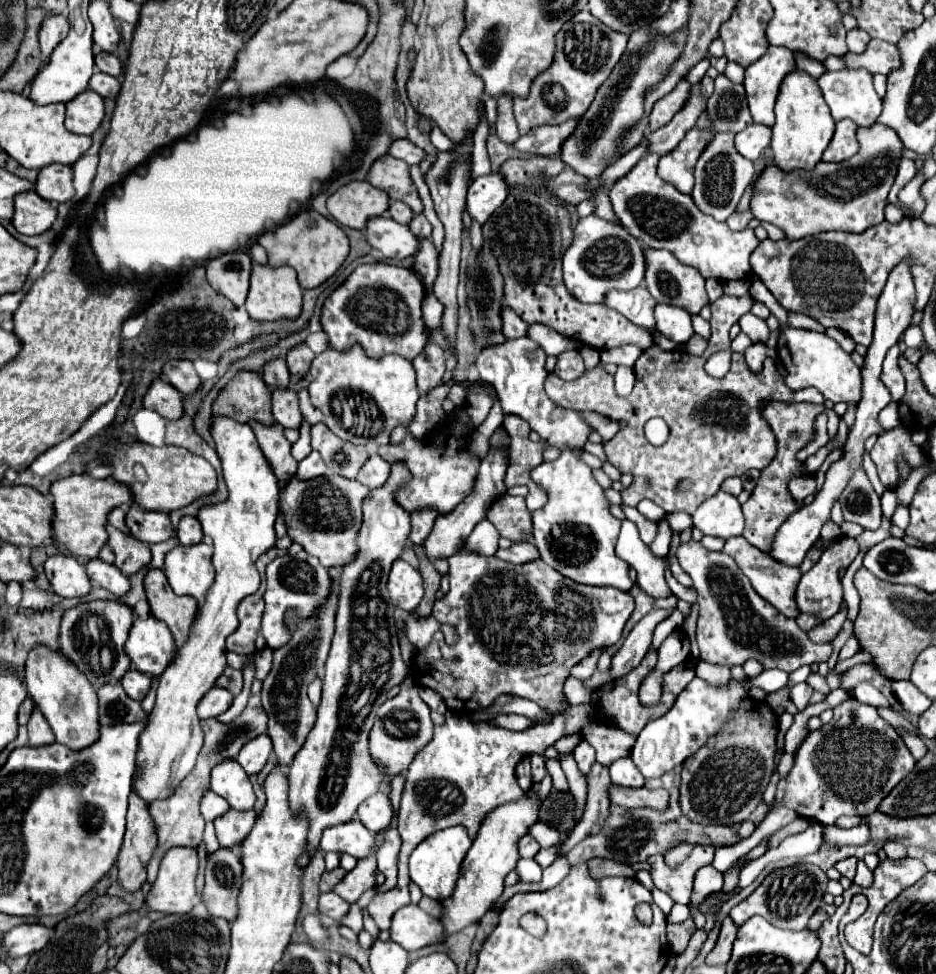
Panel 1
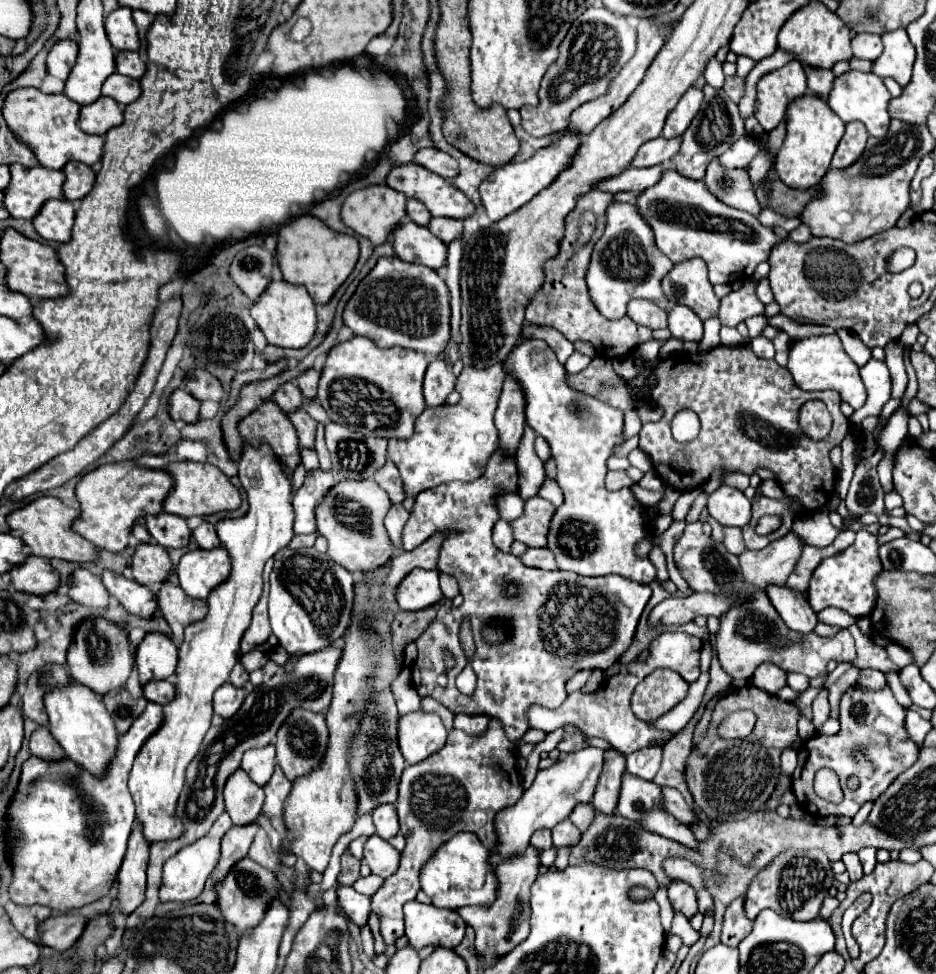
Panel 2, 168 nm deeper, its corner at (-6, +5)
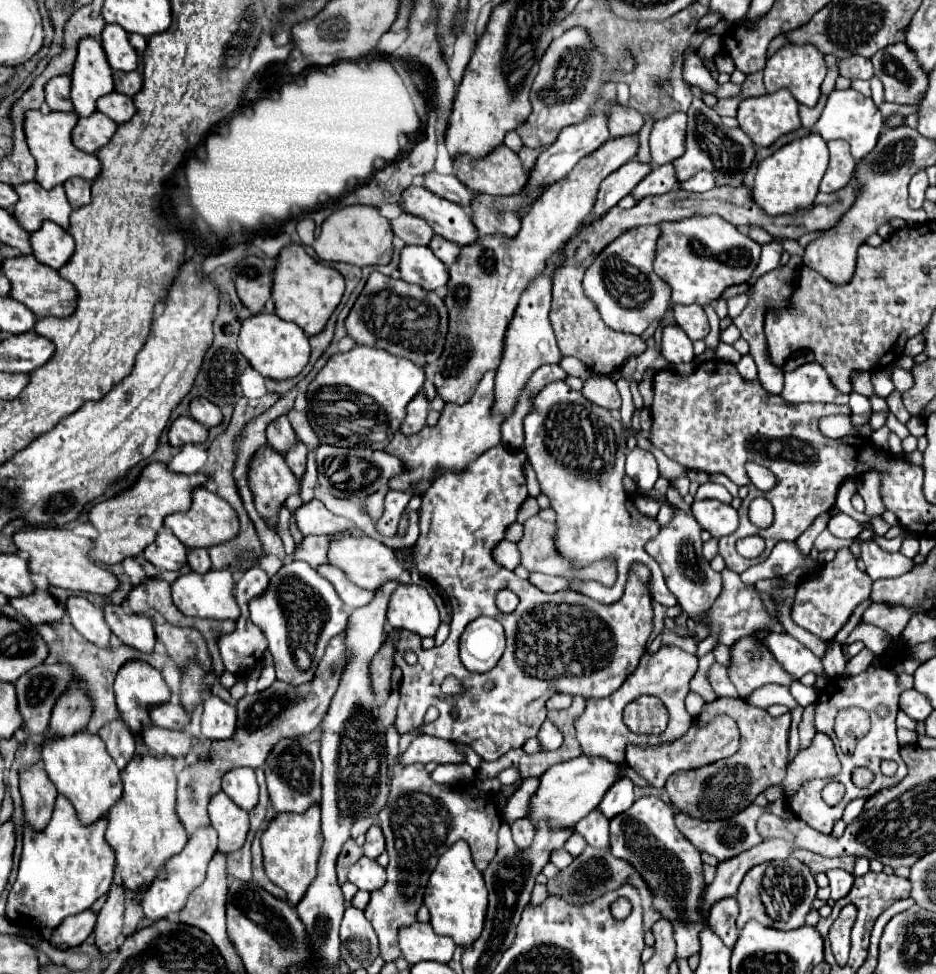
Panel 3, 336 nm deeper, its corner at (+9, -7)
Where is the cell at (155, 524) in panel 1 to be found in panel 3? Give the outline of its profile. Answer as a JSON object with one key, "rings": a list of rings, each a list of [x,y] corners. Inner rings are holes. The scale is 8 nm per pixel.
{"rings":[[[161,530],[143,556],[161,570],[179,570],[187,562],[187,546],[169,530]]]}

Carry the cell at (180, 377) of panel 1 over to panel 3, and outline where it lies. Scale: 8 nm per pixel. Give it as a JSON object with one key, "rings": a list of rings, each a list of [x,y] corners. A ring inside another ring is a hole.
{"rings":[[[195,398],[189,404],[189,414],[203,426],[217,426],[221,422],[221,410],[207,398]]]}

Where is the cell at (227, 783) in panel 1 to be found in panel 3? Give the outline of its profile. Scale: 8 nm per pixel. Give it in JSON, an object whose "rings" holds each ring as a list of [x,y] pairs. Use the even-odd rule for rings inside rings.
{"rings":[[[219,792],[209,802],[211,826],[219,834],[219,850],[229,854],[245,844],[249,832],[249,812],[233,804],[225,792]]]}

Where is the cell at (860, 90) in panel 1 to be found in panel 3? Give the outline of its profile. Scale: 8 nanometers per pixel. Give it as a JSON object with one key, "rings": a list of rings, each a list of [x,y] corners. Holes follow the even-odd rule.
{"rings":[[[853,88],[833,90],[827,98],[821,118],[815,124],[815,130],[827,142],[837,140],[837,138],[847,140],[851,144],[851,154],[855,156],[855,160],[861,160],[865,154],[869,154],[873,150],[873,146],[877,144],[877,138],[881,134],[881,128],[883,128],[883,116],[881,116],[879,108],[873,104],[871,98],[863,96],[861,92],[857,92]]]}

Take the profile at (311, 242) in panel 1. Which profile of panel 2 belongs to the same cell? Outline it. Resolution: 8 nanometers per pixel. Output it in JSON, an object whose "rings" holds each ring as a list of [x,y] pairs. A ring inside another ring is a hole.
{"rings":[[[306,214],[280,228],[276,258],[284,280],[304,286],[316,304],[328,304],[358,262],[358,240],[336,234],[318,218]]]}

